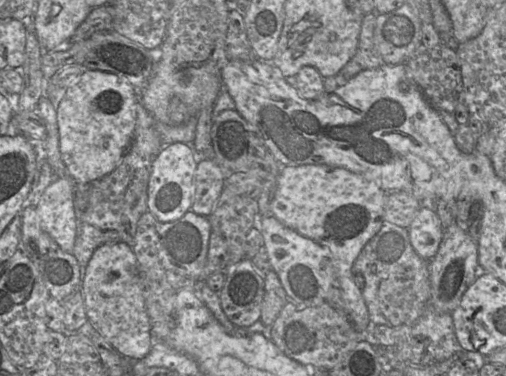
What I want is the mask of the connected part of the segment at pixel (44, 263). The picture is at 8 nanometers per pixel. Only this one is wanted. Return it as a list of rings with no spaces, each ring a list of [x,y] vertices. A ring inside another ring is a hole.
[[[25,205],[20,211],[21,231],[18,249],[33,262],[38,269],[51,297],[64,301],[76,290],[81,290],[83,268],[72,253],[63,251],[57,243],[42,230],[37,211],[32,205]]]

